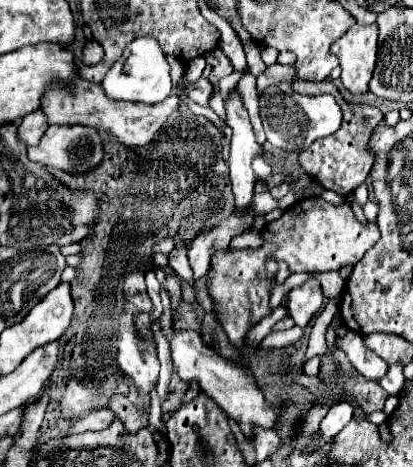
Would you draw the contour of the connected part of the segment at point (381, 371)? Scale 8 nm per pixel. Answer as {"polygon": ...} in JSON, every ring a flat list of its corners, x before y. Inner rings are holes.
{"polygon":[[348,331,348,335,344,339,336,339,338,349,346,351,348,359,352,361,352,365,370,381,378,381,382,379,382,375,386,375,388,371,388,363,384,359,380,359,376,353,372,353,370,349,364,347,362,343,362,335]]}

